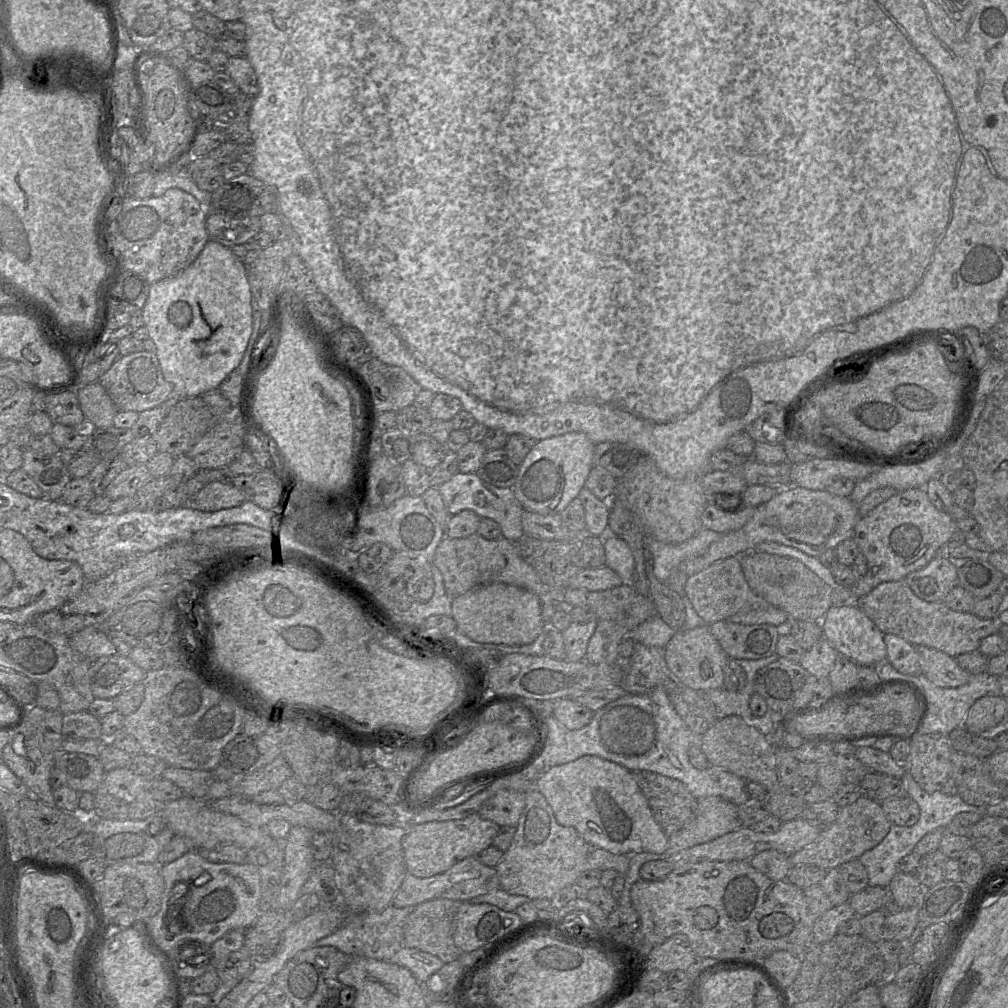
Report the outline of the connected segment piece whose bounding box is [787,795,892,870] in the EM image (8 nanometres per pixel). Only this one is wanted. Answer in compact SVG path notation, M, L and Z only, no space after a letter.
M862 795L855 803L842 807L838 818L827 828L822 828L814 842L787 856L791 867L814 865L824 870L838 868L844 863L859 859L865 852L878 846L889 834L891 827L892 823L881 803Z

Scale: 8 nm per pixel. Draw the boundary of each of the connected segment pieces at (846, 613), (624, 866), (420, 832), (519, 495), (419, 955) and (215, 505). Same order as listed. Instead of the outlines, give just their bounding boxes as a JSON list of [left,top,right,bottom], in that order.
[[821,604,887,666],[495,789,629,900],[402,813,500,878],[513,432,595,514],[389,947,445,983],[187,481,246,511]]

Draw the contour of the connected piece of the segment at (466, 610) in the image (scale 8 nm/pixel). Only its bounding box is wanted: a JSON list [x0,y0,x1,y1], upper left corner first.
[452,584,549,645]

